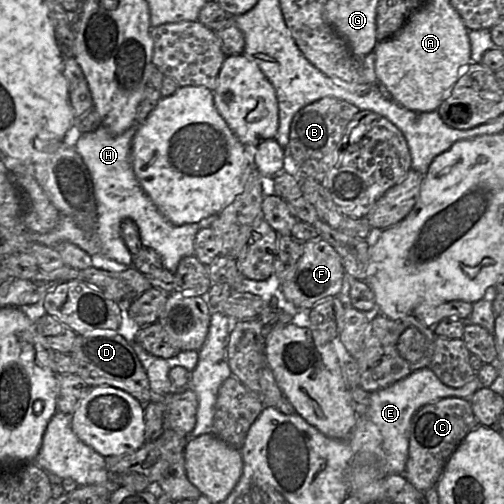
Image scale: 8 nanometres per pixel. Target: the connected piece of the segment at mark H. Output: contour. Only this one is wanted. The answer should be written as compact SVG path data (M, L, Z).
M135 122L120 135L114 135L106 127L100 126L94 132L81 133L76 143L75 149L87 166L94 186L98 213L97 234L86 234L70 217L60 214L58 225L49 233L38 234L26 230L29 242L40 243L54 249L61 242L70 242L90 256L100 254L125 266L133 266L132 254L125 245L120 231L122 220L130 218L139 228L142 246L155 250L161 256L164 269L170 273L176 272L182 258L195 255L196 234L200 229L210 227L216 216L210 216L198 223L175 225L160 213L140 186L132 166L131 145L140 125Z

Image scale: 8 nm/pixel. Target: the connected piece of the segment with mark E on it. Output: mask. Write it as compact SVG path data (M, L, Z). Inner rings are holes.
M430 367L414 371L394 384L374 391L370 396L370 405L365 415L357 420L353 429L351 447L353 452L376 453L380 461L380 471L384 475L403 474L408 459L410 429L412 418L423 406L446 397L465 398L470 401L473 393L482 388L474 371L474 378L461 388L445 385Z

